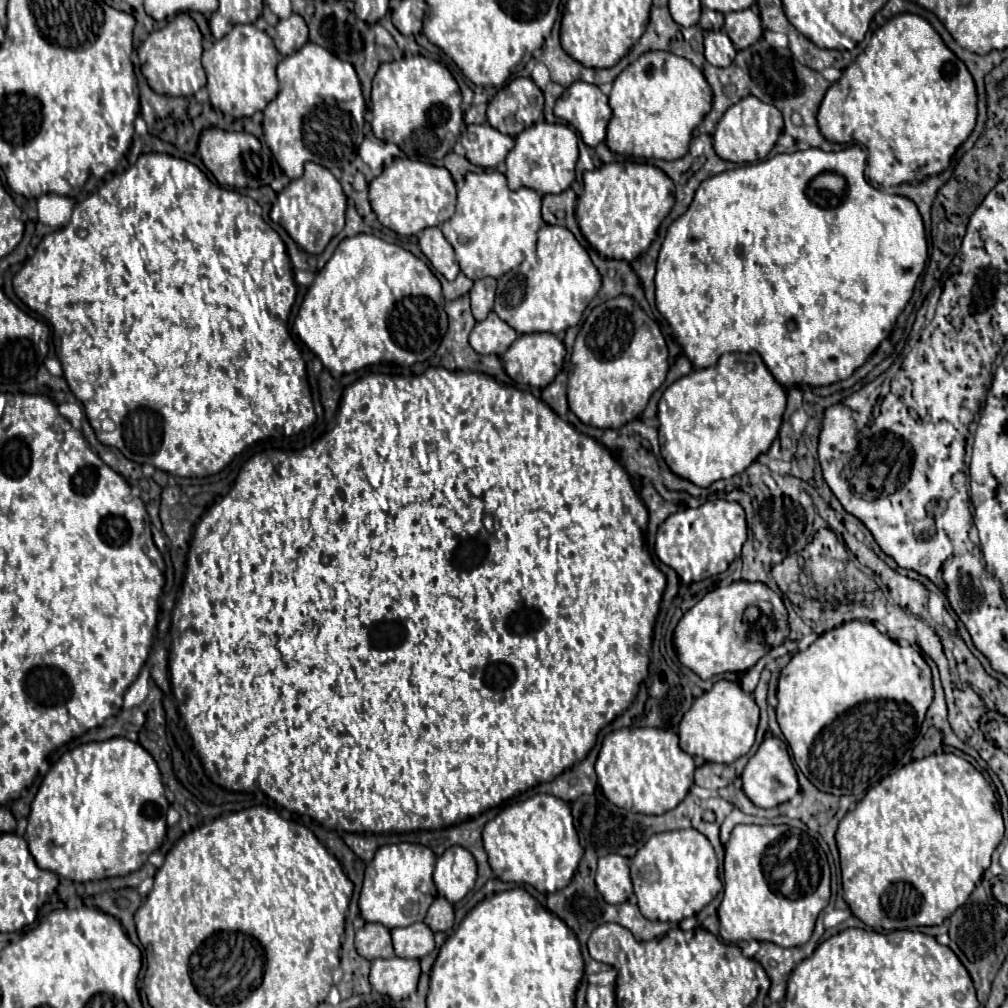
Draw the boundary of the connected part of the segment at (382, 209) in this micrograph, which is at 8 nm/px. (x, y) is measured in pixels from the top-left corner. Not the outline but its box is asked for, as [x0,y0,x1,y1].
[368,160,456,236]

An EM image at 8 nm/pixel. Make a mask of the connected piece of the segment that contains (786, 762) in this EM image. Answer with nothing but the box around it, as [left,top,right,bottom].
[742,736,800,808]

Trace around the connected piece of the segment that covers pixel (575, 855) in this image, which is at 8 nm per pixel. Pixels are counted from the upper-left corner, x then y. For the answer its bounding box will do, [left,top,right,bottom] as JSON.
[482,794,584,892]

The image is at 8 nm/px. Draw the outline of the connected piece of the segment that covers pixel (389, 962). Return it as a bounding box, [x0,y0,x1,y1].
[370,958,420,998]

